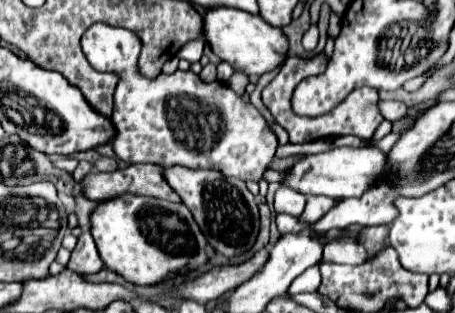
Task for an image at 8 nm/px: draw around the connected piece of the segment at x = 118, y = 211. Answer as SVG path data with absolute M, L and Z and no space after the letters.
M124 194L102 200L90 214L90 232L104 264L138 286L162 282L182 268L198 268L208 260L206 238L190 210L152 196Z

